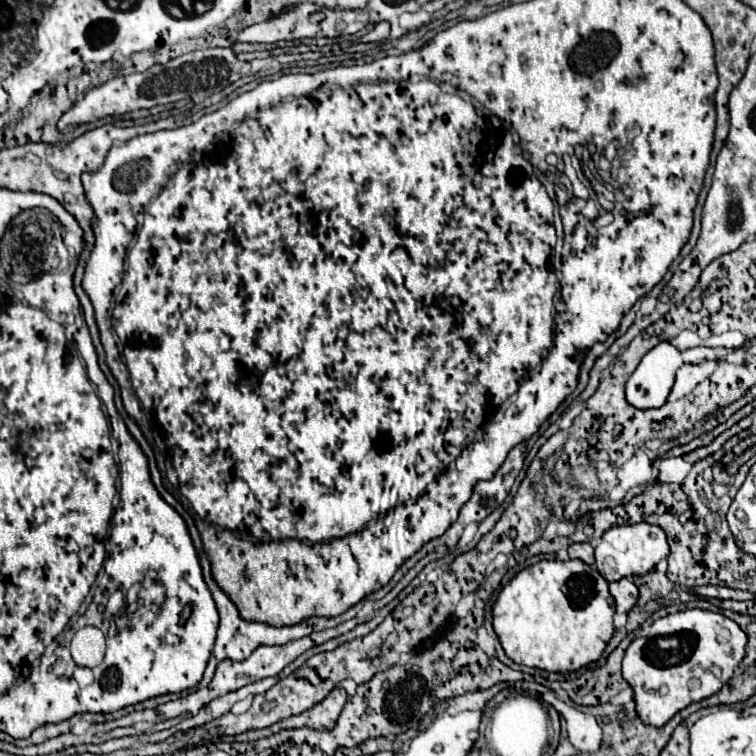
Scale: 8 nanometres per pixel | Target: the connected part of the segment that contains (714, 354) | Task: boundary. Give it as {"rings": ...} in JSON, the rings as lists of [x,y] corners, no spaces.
{"rings":[[[661,342],[657,344],[655,348],[651,348],[643,360],[639,362],[639,366],[635,368],[635,372],[629,376],[627,380],[627,386],[625,386],[625,392],[627,392],[627,402],[635,408],[659,408],[665,404],[669,392],[671,392],[671,386],[675,382],[675,370],[681,366],[681,364],[687,364],[687,362],[703,362],[703,360],[717,360],[721,356],[727,354],[727,348],[689,348],[689,350],[677,350],[673,348],[669,342]]]}

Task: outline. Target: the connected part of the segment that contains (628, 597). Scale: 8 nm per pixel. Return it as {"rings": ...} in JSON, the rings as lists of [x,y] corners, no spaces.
{"rings":[[[621,578],[621,580],[615,580],[615,582],[609,582],[609,592],[615,598],[617,614],[629,612],[635,606],[637,596],[639,596],[637,586],[629,578]]]}

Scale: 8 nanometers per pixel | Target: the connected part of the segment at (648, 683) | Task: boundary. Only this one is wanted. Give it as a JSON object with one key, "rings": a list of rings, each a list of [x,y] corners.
{"rings":[[[683,610],[655,620],[649,634],[635,638],[623,658],[623,678],[635,692],[639,718],[663,726],[691,702],[715,694],[743,660],[745,644],[747,636],[733,620],[709,610]]]}

